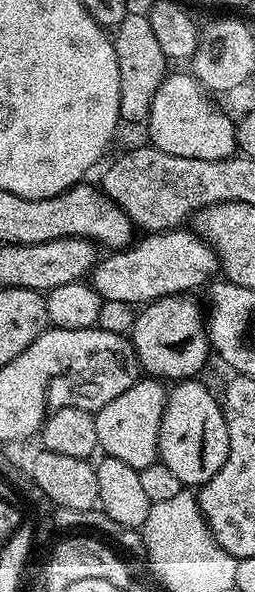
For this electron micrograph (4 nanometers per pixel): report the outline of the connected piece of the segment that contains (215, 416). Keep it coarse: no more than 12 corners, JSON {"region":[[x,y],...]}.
{"region":[[201,383],[168,391],[160,462],[182,487],[223,468],[222,403]]}

